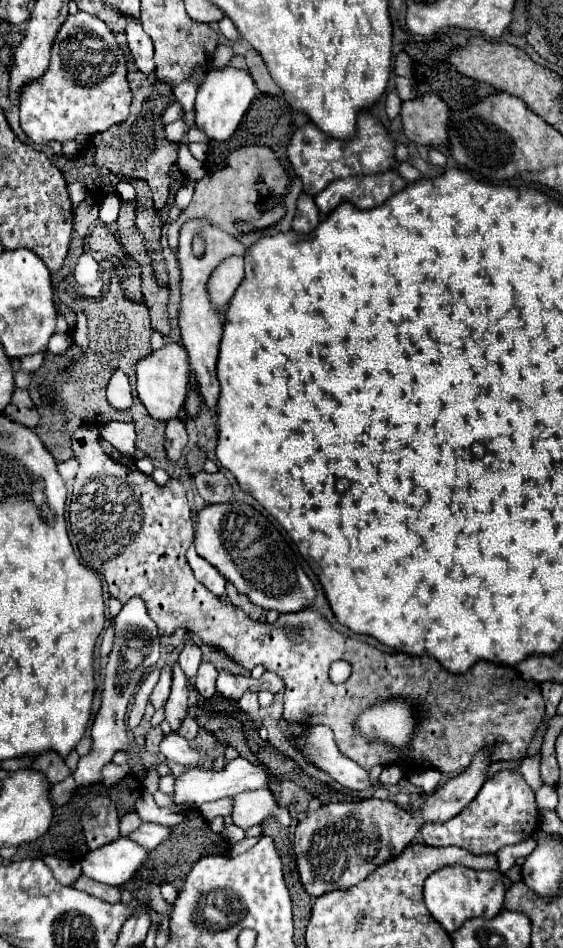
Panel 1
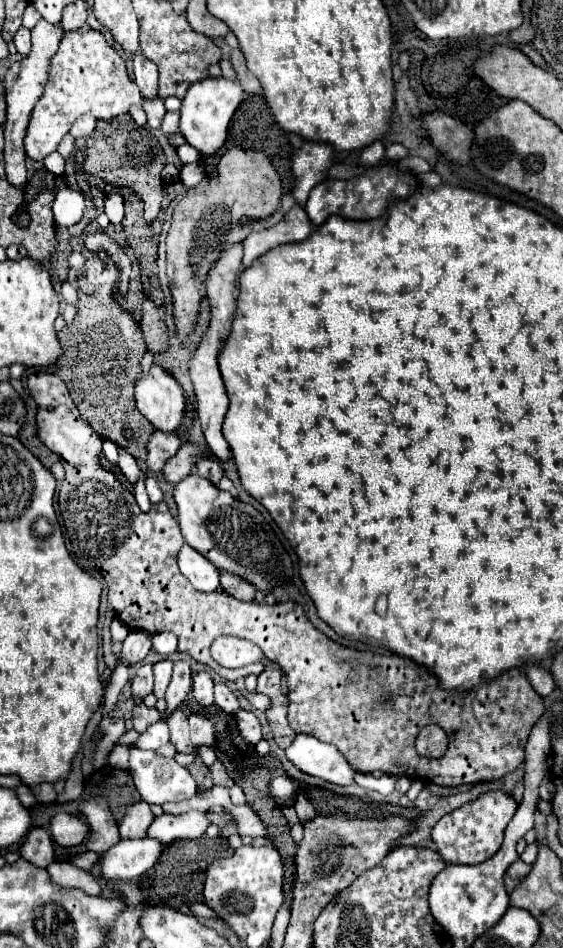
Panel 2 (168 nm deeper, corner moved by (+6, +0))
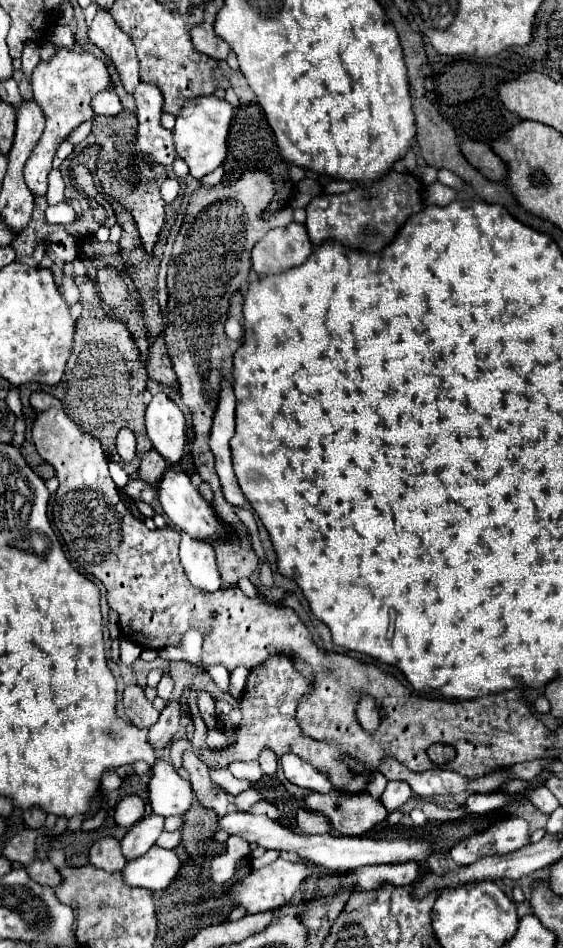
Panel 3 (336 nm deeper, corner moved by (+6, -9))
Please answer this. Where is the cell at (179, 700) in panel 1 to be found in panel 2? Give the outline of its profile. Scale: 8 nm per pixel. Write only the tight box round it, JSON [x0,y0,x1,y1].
[166,708,194,754]

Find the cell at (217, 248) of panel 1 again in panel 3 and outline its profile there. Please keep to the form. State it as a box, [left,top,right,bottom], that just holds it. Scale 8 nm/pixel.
[210,379,246,507]

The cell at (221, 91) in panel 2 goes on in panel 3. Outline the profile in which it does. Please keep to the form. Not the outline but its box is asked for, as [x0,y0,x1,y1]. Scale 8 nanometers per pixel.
[172,95,234,179]

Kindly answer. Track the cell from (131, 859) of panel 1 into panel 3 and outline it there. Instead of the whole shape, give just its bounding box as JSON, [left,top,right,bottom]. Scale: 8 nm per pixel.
[122,845,182,891]

